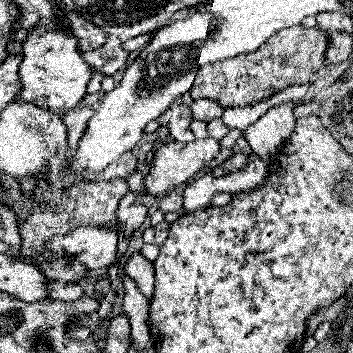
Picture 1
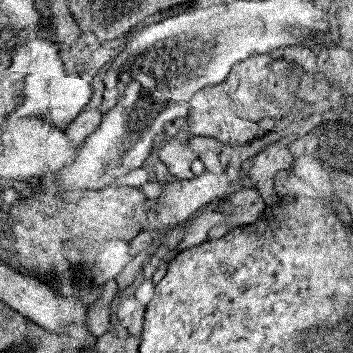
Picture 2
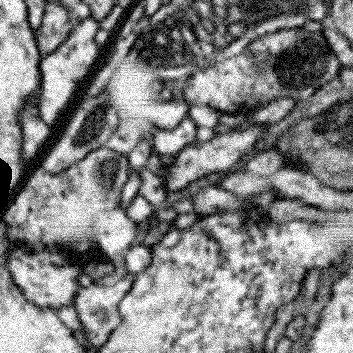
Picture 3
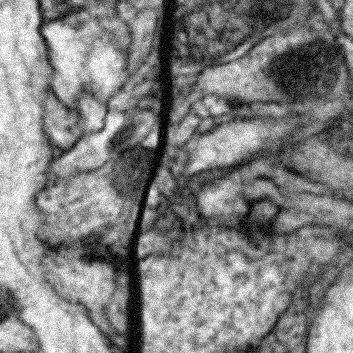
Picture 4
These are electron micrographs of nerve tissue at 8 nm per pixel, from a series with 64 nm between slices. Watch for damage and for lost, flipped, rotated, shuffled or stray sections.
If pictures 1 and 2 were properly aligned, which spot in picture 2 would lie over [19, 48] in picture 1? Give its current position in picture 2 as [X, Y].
[6, 55]

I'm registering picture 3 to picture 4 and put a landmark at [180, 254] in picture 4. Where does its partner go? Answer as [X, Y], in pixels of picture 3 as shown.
[181, 258]

